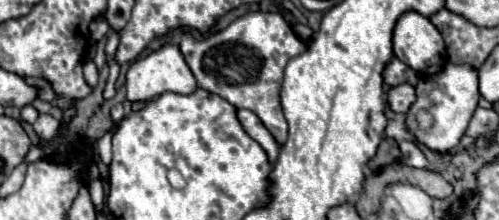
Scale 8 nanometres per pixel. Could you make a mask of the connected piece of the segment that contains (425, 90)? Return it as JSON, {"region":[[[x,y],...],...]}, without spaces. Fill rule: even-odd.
{"region":[[[448,63],[442,71],[438,71],[434,77],[420,79],[416,85],[418,101],[408,111],[408,127],[418,137],[420,143],[424,143],[428,149],[444,153],[458,145],[460,137],[464,135],[480,99],[478,91],[478,69],[470,65],[454,65]],[[426,111],[430,115],[430,125],[420,123],[420,113]]]}

